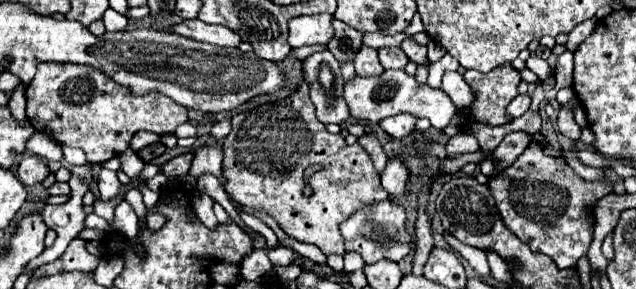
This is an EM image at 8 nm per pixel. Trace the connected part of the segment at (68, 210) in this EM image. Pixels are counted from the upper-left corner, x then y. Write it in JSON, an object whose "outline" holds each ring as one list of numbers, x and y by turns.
{"outline":[[71,172,71,178,69,178,69,186,71,186,71,192,73,190,81,190,81,192,73,192,69,196,69,202,65,204,59,204,59,206,45,206,43,208,43,218,45,218,45,224,49,228,53,228,57,232,57,240,51,248,45,248,45,252,41,256,37,256,33,262,27,264,25,270,35,270,39,268,41,264,49,264,53,260,57,260,69,246,69,242,73,238,79,236,79,232,85,230,85,210,83,210,83,194,89,190,85,180,79,178,79,174]]}

